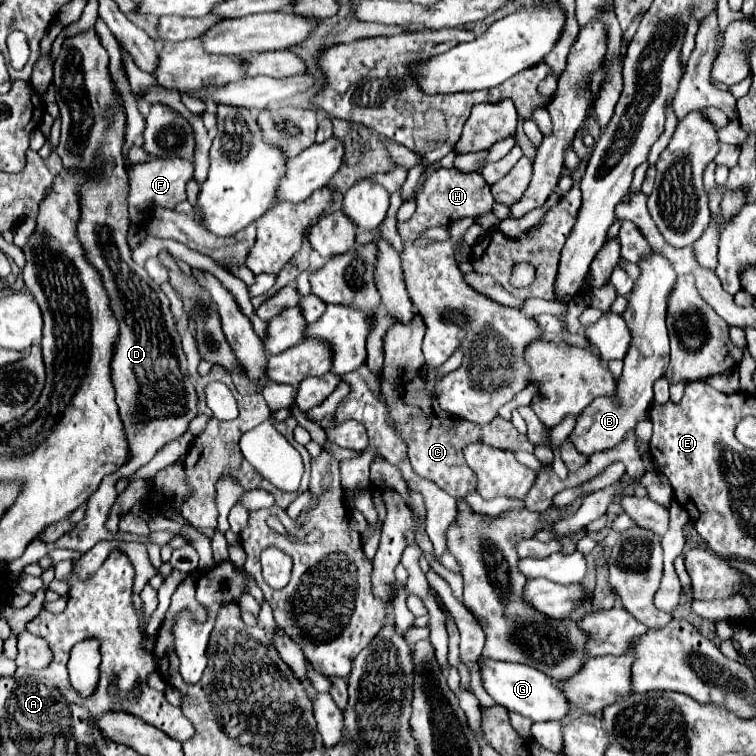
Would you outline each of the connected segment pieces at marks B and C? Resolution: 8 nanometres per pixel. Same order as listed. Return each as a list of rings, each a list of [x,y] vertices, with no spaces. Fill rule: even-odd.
[[[658,253],[648,255],[640,263],[642,275],[636,281],[628,309],[622,313],[622,319],[630,331],[630,347],[624,359],[624,371],[618,381],[618,391],[614,397],[598,397],[594,399],[582,415],[576,419],[576,425],[570,433],[570,441],[578,453],[590,457],[592,453],[606,451],[616,447],[634,427],[638,421],[648,417],[648,409],[652,405],[652,385],[666,373],[668,367],[668,331],[666,331],[666,301],[668,291],[672,291],[676,283],[676,273],[672,265]]]
[[[416,313],[410,323],[396,323],[384,337],[384,355],[386,363],[382,369],[382,383],[384,383],[384,397],[390,407],[390,421],[400,431],[404,441],[408,443],[408,457],[414,471],[420,477],[434,481],[446,493],[454,493],[456,497],[466,497],[468,493],[476,493],[476,475],[466,465],[462,449],[468,443],[494,443],[500,449],[514,449],[514,451],[534,451],[534,445],[528,441],[526,435],[518,433],[512,421],[502,417],[494,417],[486,425],[478,425],[460,417],[454,417],[446,411],[440,411],[436,405],[436,397],[424,391],[424,381],[418,377],[424,369],[424,355],[422,355],[422,337],[424,337],[424,323],[422,317]]]

